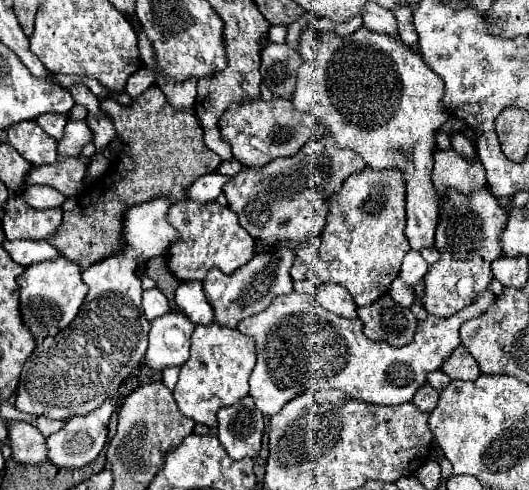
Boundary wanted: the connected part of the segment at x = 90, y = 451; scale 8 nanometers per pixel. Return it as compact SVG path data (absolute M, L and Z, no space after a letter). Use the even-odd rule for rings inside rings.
M114 398L106 400L98 410L94 410L86 416L74 416L74 418L66 420L62 430L58 430L46 438L48 440L46 442L48 444L48 458L56 466L66 466L66 468L78 468L78 466L86 466L86 464L94 462L96 456L100 454L104 442L106 442L110 410L114 410Z

